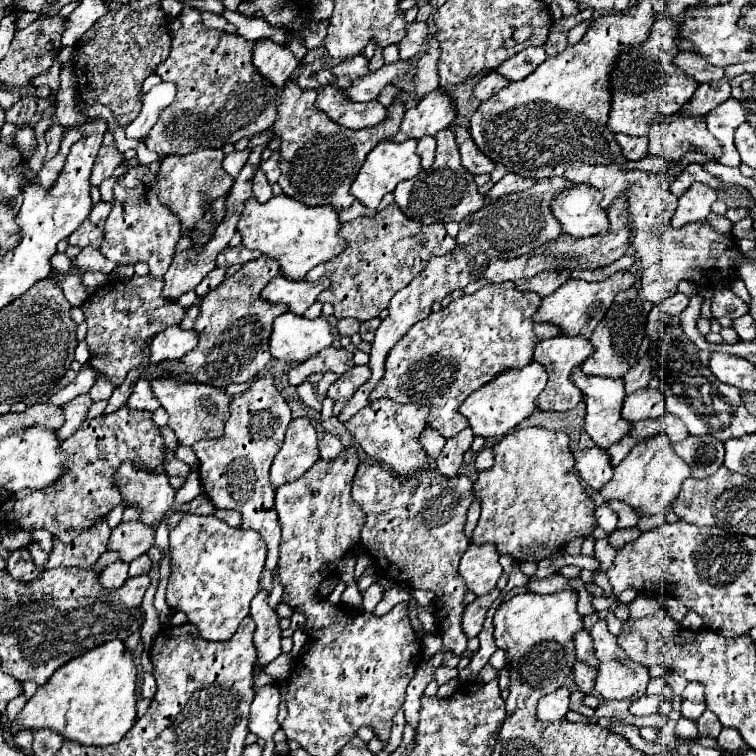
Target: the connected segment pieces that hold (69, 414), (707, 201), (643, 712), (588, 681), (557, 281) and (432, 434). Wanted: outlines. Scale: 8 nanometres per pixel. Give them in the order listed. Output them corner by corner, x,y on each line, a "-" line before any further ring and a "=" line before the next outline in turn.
82,394
82,396
76,396
74,400
70,400
66,406
64,406
64,416
66,416
66,422
64,426
56,432
60,440
66,440
68,436
72,436
80,424
86,420
86,414
88,414
88,408
92,406
92,398
90,394
=
700,182
692,184
688,188
688,192
684,192
680,196
678,208
676,208
674,218
672,218
672,226
682,228
686,224
706,220
706,216
710,214
710,206
714,202
716,202
716,192
710,186
700,184
=
646,695
642,696
640,700
634,700
632,702
632,706
630,706
630,712
634,714
634,716
649,716
657,713
658,705
662,702
661,695
=
576,662
574,668
572,668
572,676
576,680
576,684
580,686
582,692
590,694
592,688
594,688
594,680
596,680
596,670
586,666
584,662
=
542,272
542,274
538,274
538,276
530,278
530,280
518,280
516,288
518,290
532,290
538,296
544,298
544,296
556,292
566,280
568,278
562,276
562,274
558,274
558,272
=
426,428
420,436
422,440
422,446
426,448
426,452
432,456
432,458
438,458
438,454
444,450
444,444
446,444
446,438
440,436
436,430
432,428

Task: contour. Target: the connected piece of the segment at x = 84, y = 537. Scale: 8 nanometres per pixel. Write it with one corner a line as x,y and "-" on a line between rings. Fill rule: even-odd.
98,518
88,530
80,532
72,544
64,544
62,540
52,538
52,552
44,564
44,570
52,570
58,566
78,566
84,570
96,570
98,558
108,550
110,526
106,518

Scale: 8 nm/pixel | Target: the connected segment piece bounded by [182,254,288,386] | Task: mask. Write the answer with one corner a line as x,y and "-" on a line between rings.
262,254
260,258
246,262
242,268
241,265
229,267
226,277
230,278
220,282
220,286
216,286
202,298
200,314
194,324
200,342
182,358
186,372
192,374
196,382
206,382
210,386
248,382
252,376
266,368
266,364
270,362
272,322
280,314
288,312
288,308
284,308
284,304
272,304
260,298
260,292
278,274
280,266
276,264
276,260

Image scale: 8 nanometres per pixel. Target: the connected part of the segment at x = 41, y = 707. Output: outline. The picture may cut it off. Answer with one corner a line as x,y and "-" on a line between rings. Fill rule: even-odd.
112,640
104,646
96,646
84,656
70,660
68,664
60,666
46,684
42,684
36,694
26,702
22,712
12,722
12,732
18,728
52,728
62,734
66,740
76,740
86,746
108,746
120,742
120,738
134,726
136,722
136,664
132,660
132,652
120,640

